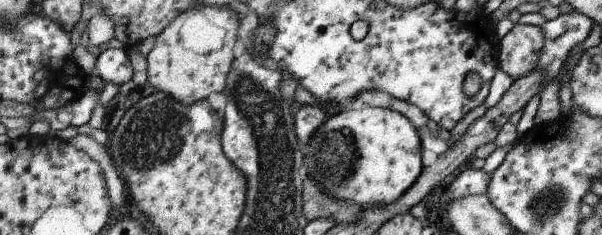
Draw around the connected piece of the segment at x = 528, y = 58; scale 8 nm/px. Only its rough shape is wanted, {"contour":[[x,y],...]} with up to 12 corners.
{"contour":[[515,24],[501,39],[499,69],[513,80],[530,75],[546,36]]}

